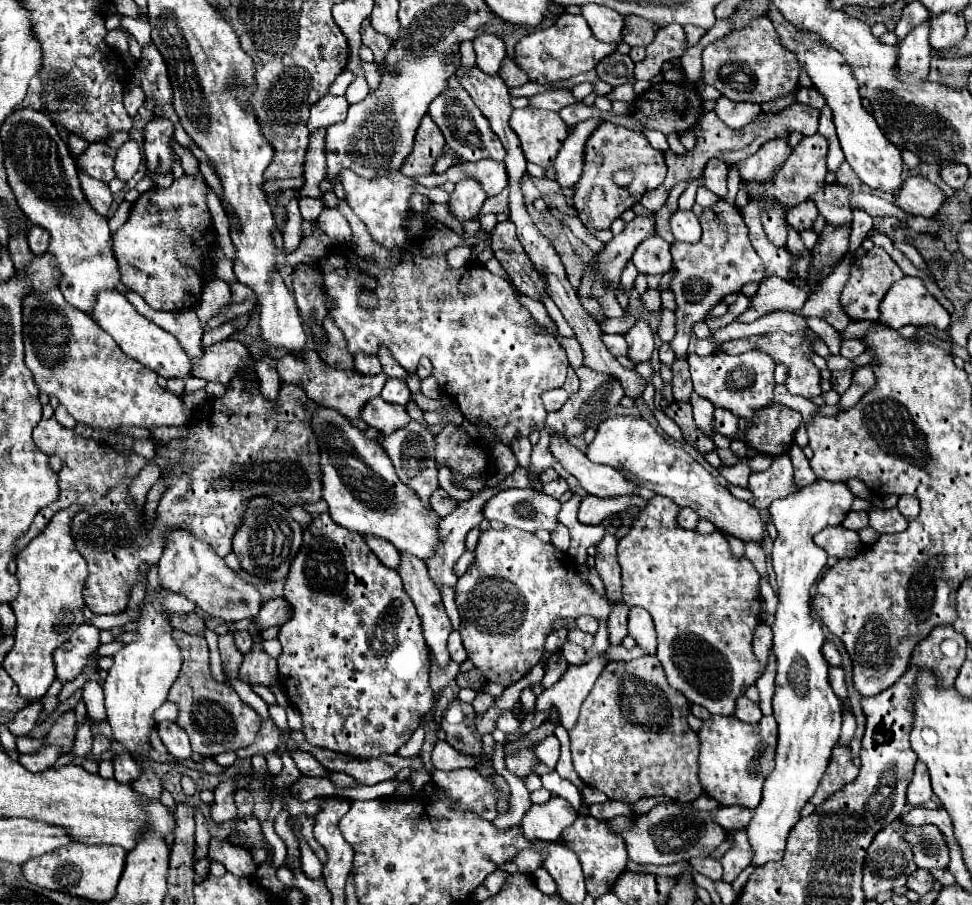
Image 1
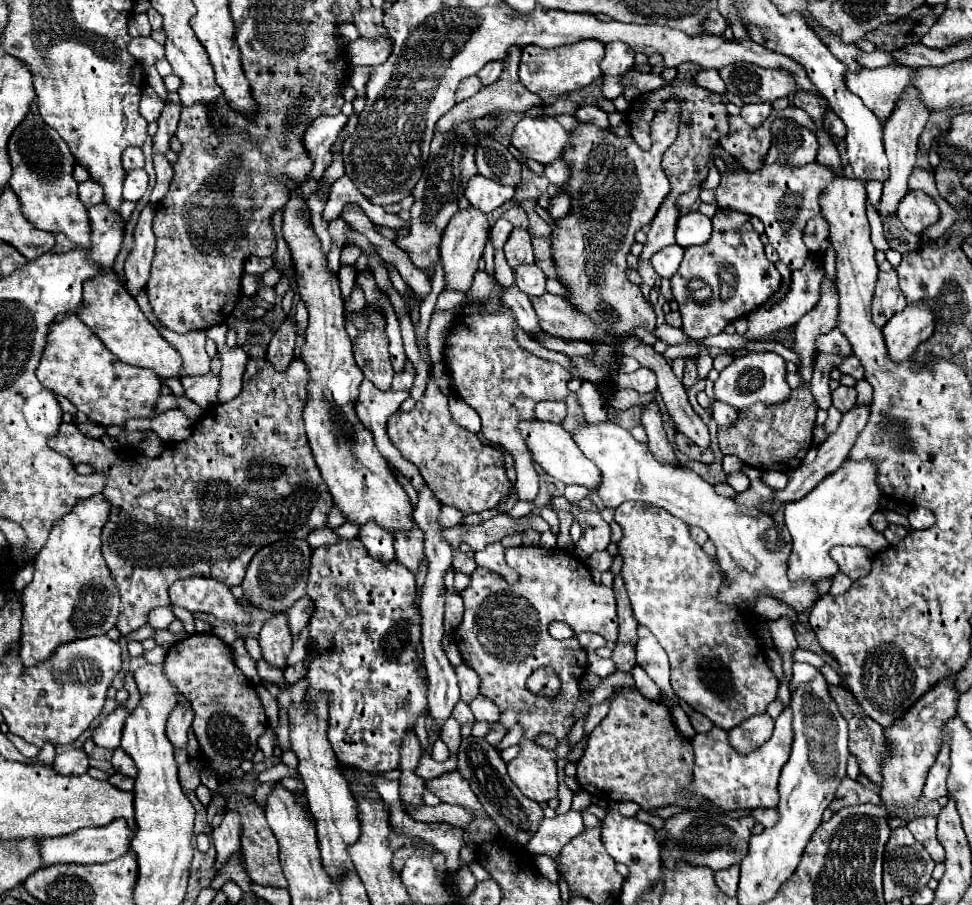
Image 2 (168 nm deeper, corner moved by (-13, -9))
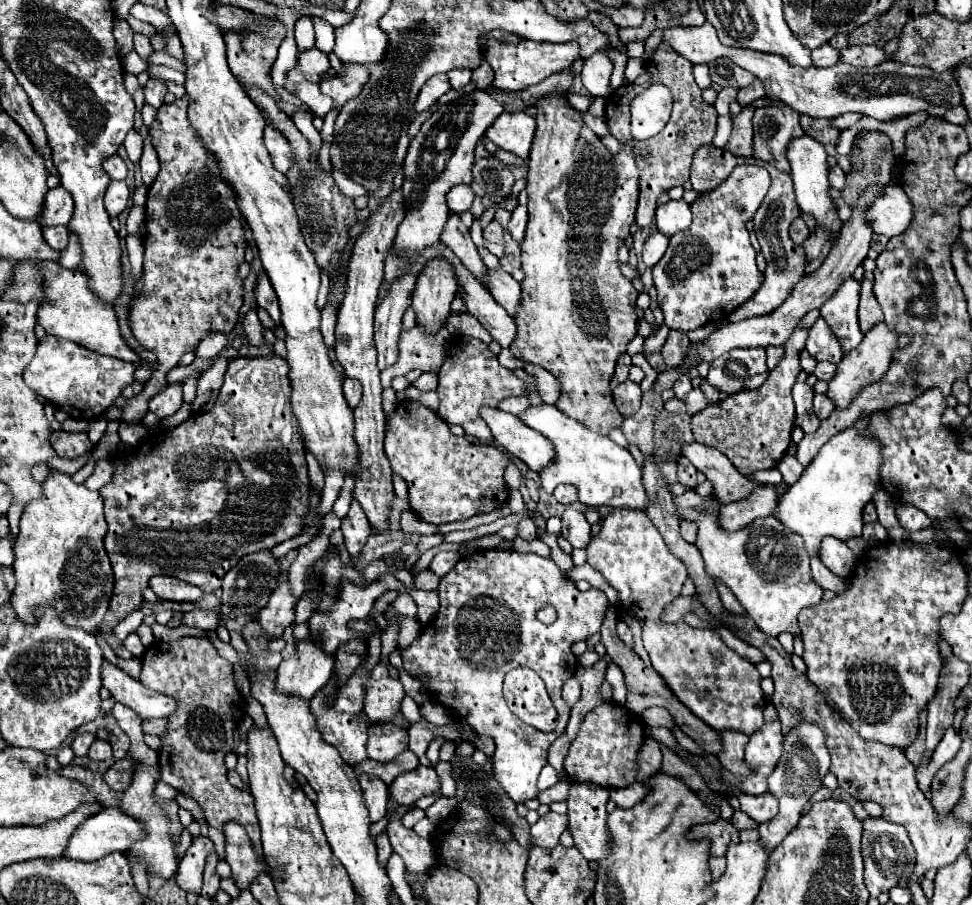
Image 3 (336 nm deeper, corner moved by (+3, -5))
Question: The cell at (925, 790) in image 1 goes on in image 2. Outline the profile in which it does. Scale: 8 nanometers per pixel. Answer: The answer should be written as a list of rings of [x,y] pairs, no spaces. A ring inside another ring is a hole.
[[[944,743],[940,747],[940,753],[932,765],[932,769],[928,771],[928,777],[926,777],[926,785],[924,785],[924,795],[928,799],[938,799],[942,795],[948,795],[948,789],[946,789],[946,777],[948,777],[948,771],[950,771],[950,749],[948,749],[948,743]]]

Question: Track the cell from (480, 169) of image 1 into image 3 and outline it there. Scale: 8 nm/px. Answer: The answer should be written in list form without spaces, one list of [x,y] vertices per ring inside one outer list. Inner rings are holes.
[[[460,185],[460,187],[452,187],[452,191],[448,193],[448,207],[452,213],[462,213],[466,209],[470,209],[472,201],[474,201],[474,191],[470,185]]]

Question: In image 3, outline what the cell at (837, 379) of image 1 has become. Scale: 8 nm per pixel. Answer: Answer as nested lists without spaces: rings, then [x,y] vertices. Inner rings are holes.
[[[816,393],[814,395],[814,411],[820,419],[826,419],[832,411],[834,411],[834,403],[832,399],[828,399],[826,393]]]

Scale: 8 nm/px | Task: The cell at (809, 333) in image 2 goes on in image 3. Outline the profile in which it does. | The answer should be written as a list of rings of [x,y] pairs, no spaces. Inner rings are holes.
[[[794,327],[788,343],[784,343],[784,355],[774,371],[770,371],[764,385],[752,391],[740,391],[724,397],[722,401],[708,405],[692,417],[692,431],[698,443],[722,451],[740,473],[752,473],[758,469],[776,467],[790,447],[790,433],[794,427],[794,401],[792,385],[796,383],[800,367],[800,351],[804,349],[808,327]]]

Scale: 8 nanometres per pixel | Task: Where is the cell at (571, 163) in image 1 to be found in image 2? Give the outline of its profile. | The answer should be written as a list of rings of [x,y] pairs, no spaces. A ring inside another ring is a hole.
[[[562,191],[562,193],[558,193],[558,195],[554,195],[554,197],[550,199],[548,213],[550,213],[550,217],[552,217],[552,219],[564,217],[568,211],[570,211],[570,199],[568,199],[568,195],[566,195],[564,191]]]

